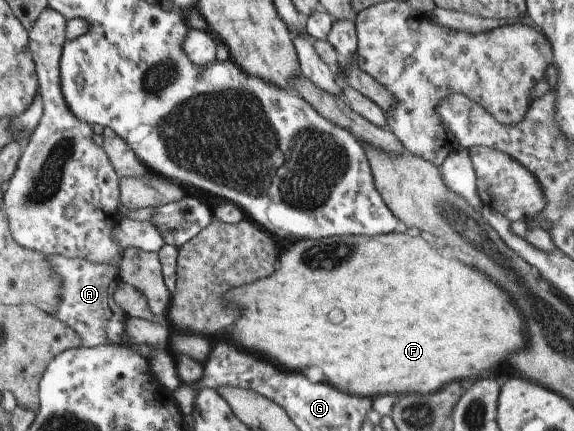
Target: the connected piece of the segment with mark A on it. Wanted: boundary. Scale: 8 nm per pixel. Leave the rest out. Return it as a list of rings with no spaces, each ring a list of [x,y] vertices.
[[[51,255],[45,258],[54,275],[62,280],[60,301],[53,316],[68,324],[80,336],[81,346],[123,345],[137,351],[142,357],[150,356],[150,350],[145,345],[133,345],[124,338],[124,320],[127,316],[112,300],[112,292],[119,280],[117,267],[77,257],[70,259],[61,255]]]

